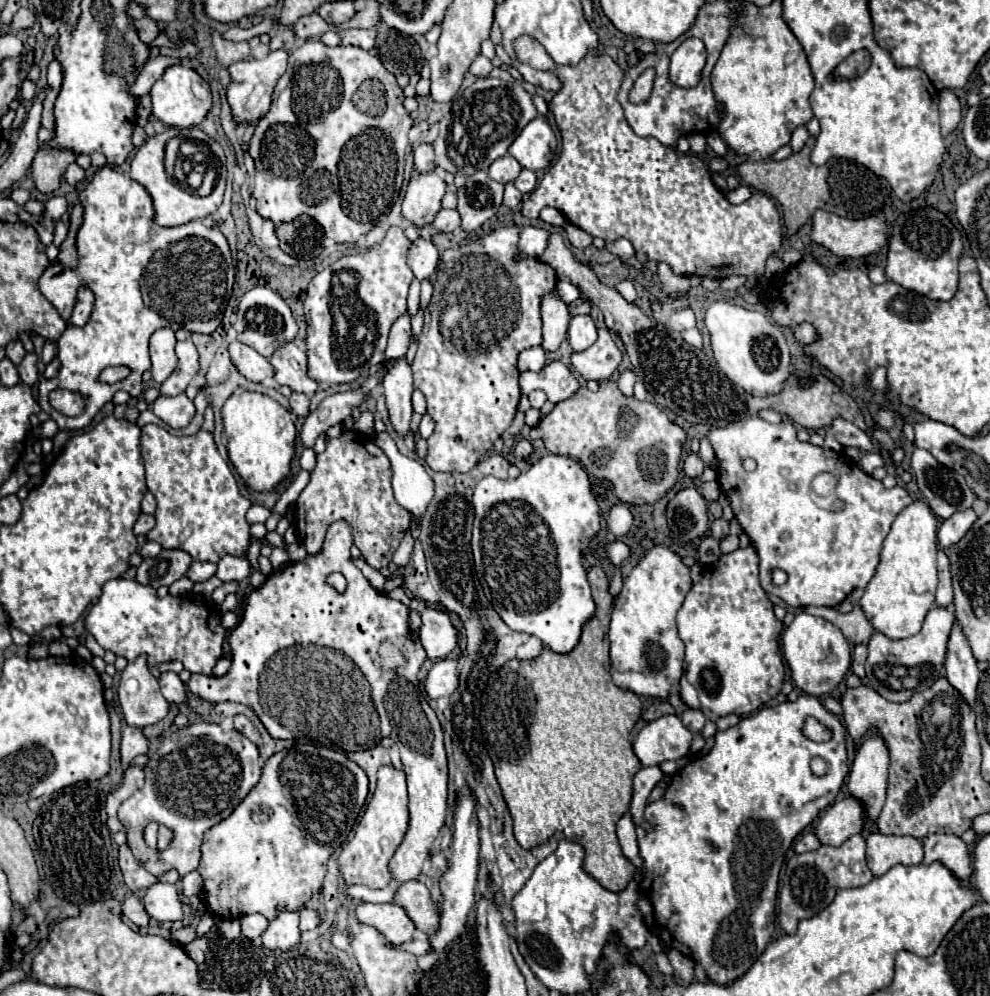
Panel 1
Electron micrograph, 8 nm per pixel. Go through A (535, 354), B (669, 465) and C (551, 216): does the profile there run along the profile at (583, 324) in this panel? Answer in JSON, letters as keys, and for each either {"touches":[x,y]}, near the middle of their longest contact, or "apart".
{"A":"apart","B":"apart","C":"apart"}

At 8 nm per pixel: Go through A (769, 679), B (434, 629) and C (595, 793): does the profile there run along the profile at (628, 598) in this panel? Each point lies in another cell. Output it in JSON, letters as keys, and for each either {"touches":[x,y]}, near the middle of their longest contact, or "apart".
{"A":{"touches":[678,612]},"B":"apart","C":{"touches":[610,660]}}

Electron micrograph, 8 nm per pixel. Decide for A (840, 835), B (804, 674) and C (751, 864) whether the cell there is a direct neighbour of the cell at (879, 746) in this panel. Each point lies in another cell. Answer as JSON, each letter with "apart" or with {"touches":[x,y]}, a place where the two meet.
{"A":{"touches":[864,806]},"B":"apart","C":{"touches":[848,773]}}

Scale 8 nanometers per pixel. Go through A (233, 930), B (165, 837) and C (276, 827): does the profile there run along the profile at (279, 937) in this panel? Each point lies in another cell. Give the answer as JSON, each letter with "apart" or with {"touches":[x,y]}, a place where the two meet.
{"A":"apart","B":"apart","C":{"touches":[286,909]}}

